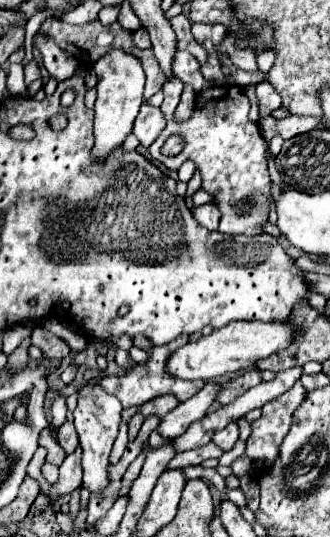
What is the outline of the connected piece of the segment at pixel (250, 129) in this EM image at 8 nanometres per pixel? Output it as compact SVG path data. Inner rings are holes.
M168 80L162 88L164 102L162 112L168 120L166 130L158 136L158 140L150 146L150 154L154 160L166 164L168 168L176 170L176 164L184 160L194 160L202 174L202 188L214 196L214 204L218 206L222 218L218 232L222 234L260 234L264 224L268 224L268 212L274 204L272 198L272 180L268 176L266 158L264 158L264 138L256 122L248 120L248 98L244 88L234 84L226 84L226 88L210 86L206 92L196 96L196 110L190 120L176 124L172 114L180 102L184 84L176 80ZM178 134L184 140L184 148L176 156L166 156L162 152L164 142L168 136Z

